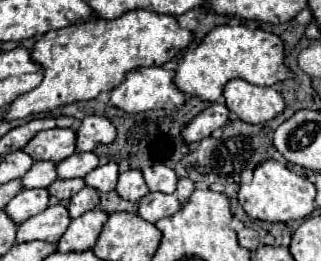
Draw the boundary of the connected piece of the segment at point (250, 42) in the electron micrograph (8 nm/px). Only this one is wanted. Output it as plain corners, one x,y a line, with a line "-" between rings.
219,25
211,29
195,49
189,49
177,61
173,81
183,93
215,103
221,99
223,85
231,79
245,79
253,85
265,87
289,77
291,71
285,67
285,63
273,63
273,33
247,29
243,25

